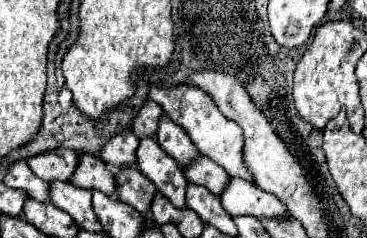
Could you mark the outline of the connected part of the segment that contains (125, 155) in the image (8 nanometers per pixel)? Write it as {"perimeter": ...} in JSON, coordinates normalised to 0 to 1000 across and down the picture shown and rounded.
{"perimeter":[[[346,546],[341,563],[319,563],[313,580],[302,580],[286,630],[275,630],[275,664],[319,706],[346,706],[368,689],[373,613],[379,613],[379,580]]]}

